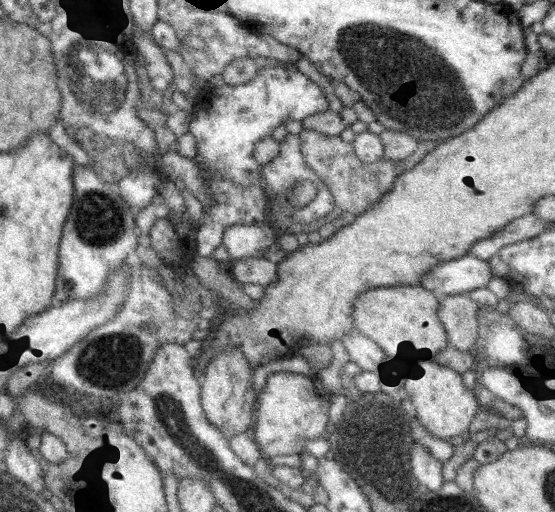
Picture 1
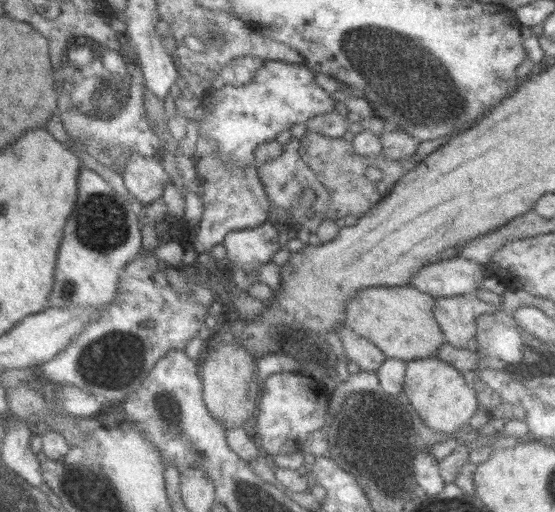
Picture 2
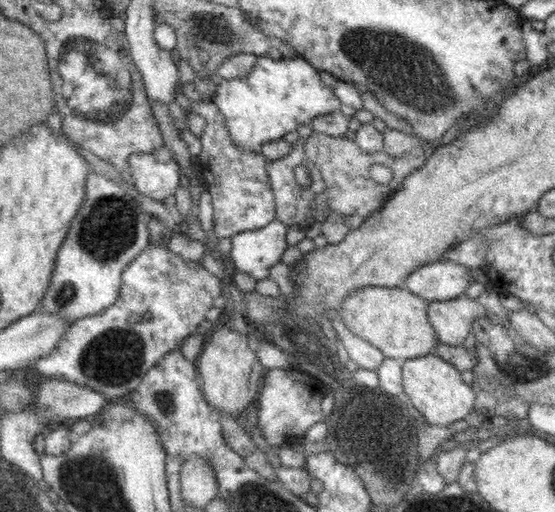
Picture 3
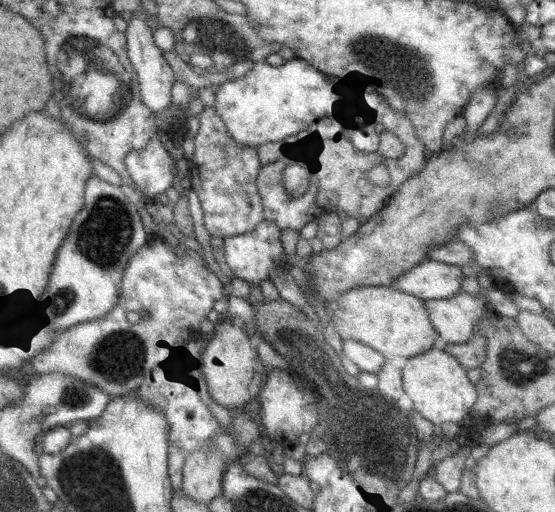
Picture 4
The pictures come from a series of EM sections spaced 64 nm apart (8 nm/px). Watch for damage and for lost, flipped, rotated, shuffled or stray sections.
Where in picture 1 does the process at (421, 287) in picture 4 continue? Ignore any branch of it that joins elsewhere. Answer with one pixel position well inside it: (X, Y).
(457, 277)

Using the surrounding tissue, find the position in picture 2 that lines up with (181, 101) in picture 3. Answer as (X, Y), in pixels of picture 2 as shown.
(178, 104)

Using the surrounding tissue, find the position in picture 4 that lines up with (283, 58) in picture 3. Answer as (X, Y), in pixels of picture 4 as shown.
(285, 62)

